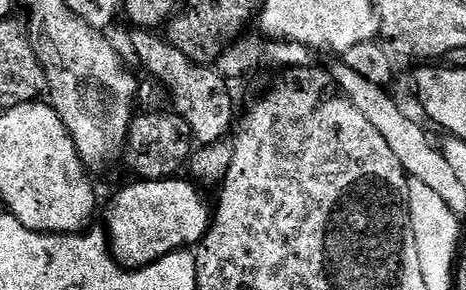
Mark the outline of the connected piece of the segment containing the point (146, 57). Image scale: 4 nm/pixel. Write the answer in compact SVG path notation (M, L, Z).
M132 29L130 31L131 36L129 42L131 48L139 60L140 64L146 68L153 76L158 76L161 79L163 87L169 91L169 96L173 99L171 104L172 111L183 118L183 122L187 122L192 139L196 141L198 145L214 144L216 140L226 139L229 127L232 129L233 124L233 96L229 93L230 86L227 80L217 72L216 67L210 66L208 63L198 62L192 57L186 55L185 52L179 50L168 39L165 39L162 35L157 36L158 33L151 31L150 29Z

